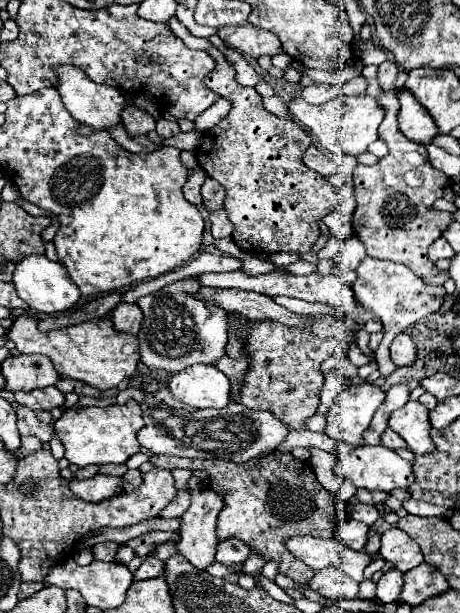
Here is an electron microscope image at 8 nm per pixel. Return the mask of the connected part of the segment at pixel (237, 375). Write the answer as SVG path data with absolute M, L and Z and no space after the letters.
M248 354L242 358L242 360L232 360L232 358L228 358L228 356L224 356L224 358L220 358L218 362L216 362L216 368L218 370L222 370L228 378L230 378L230 382L232 382L232 390L230 390L230 396L232 396L232 400L240 400L240 388L242 388L242 382L244 382L244 372L248 370Z

